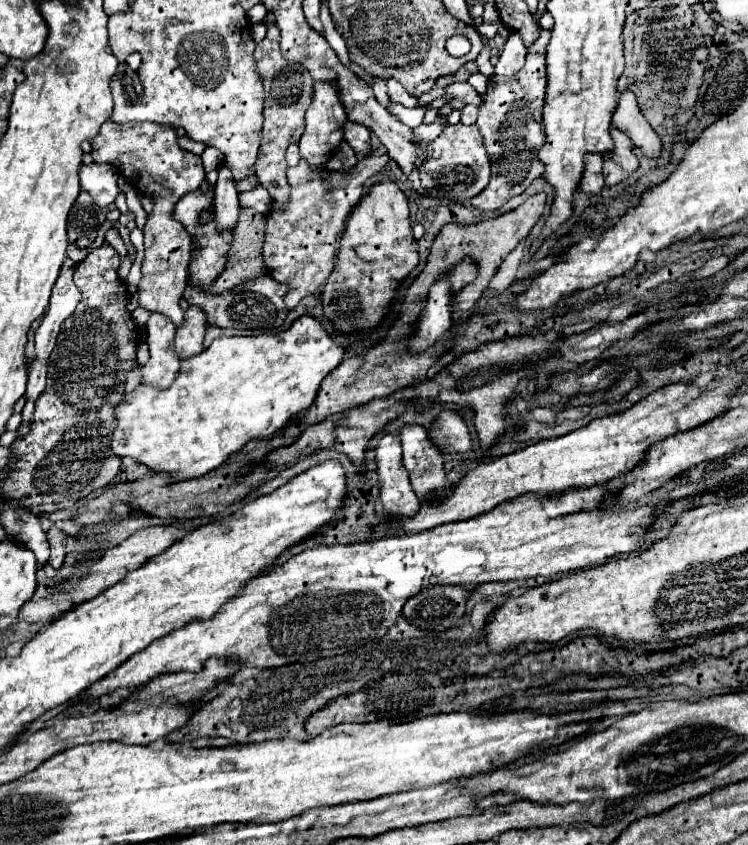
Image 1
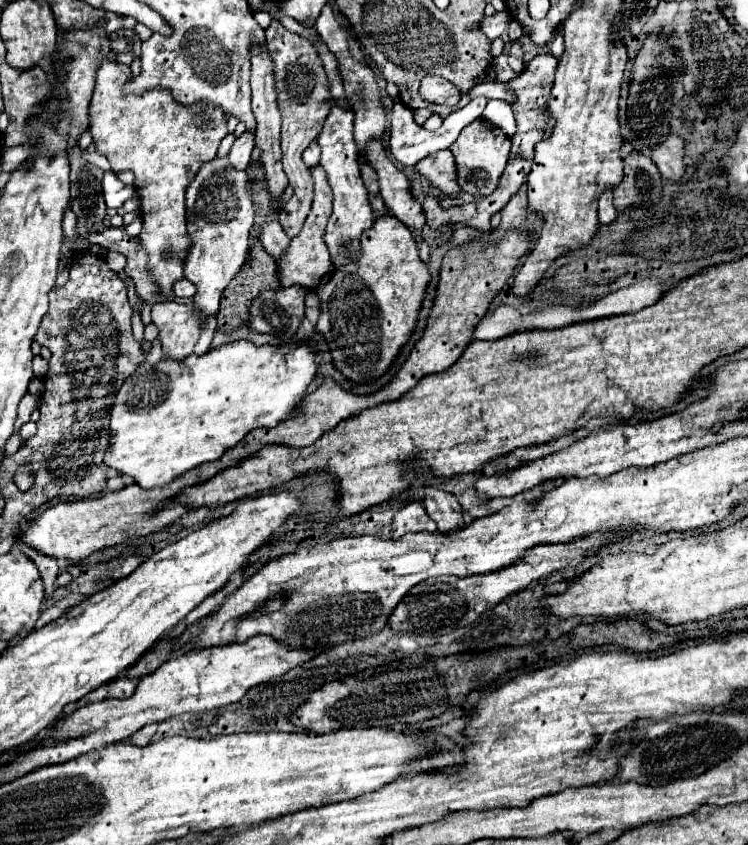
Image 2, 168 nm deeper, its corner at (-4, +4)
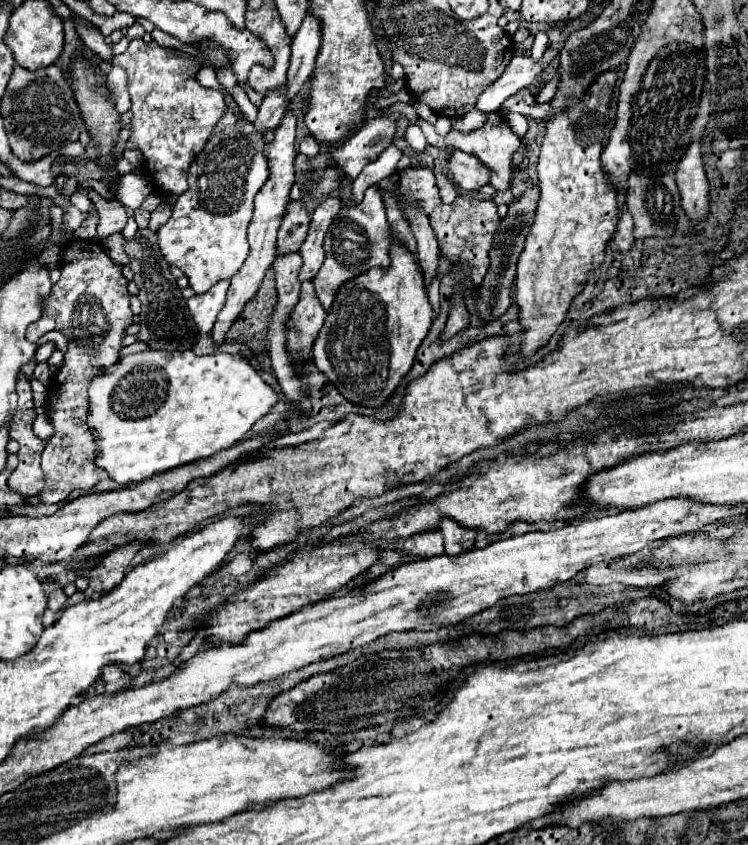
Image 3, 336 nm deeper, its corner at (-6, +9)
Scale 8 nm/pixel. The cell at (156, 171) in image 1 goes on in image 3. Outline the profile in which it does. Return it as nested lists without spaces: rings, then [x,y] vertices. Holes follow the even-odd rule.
[[[133,40],[111,64],[125,68],[129,76],[129,94],[133,102],[133,132],[129,140],[141,148],[149,180],[159,192],[183,194],[187,190],[191,162],[203,150],[215,124],[225,114],[225,96],[219,90],[205,88],[197,82],[197,72],[201,68],[197,60],[163,48],[157,42],[145,44],[143,40]]]

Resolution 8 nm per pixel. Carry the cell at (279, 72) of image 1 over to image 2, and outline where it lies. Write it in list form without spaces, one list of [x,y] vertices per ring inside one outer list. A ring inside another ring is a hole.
[[[277,19],[271,21],[265,33],[267,33],[267,51],[271,55],[275,73],[277,107],[281,111],[281,161],[289,185],[293,187],[293,197],[279,211],[279,221],[283,225],[283,231],[289,237],[295,237],[301,231],[313,201],[313,179],[309,175],[309,169],[301,161],[301,151],[321,133],[321,127],[329,113],[331,93],[327,89],[327,75],[323,63],[305,37],[287,31]]]

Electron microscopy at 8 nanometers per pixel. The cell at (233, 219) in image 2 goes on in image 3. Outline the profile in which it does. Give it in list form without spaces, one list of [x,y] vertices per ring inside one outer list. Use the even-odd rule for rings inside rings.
[[[227,108],[215,134],[191,164],[189,190],[177,198],[171,218],[157,230],[163,258],[183,270],[195,294],[207,292],[219,280],[233,278],[249,254],[247,226],[253,216],[253,198],[269,174],[263,146],[265,140],[255,134],[255,126],[241,112]]]

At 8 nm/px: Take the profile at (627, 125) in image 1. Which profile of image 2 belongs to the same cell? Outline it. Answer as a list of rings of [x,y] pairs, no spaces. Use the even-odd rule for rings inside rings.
[[[671,133],[665,135],[665,139],[661,143],[657,143],[657,147],[653,147],[651,159],[659,167],[659,171],[665,179],[679,181],[685,171],[683,139],[677,135],[671,135]]]

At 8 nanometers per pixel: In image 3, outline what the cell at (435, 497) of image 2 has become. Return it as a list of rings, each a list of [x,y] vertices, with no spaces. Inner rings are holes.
[[[443,518],[439,528],[445,536],[445,554],[447,556],[459,556],[473,548],[475,538],[477,538],[475,530],[467,530],[449,518]]]

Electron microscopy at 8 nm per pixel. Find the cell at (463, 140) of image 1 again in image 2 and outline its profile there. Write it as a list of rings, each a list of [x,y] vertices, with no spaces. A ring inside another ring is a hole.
[[[477,119],[471,125],[467,125],[451,147],[451,153],[457,163],[457,183],[459,183],[461,191],[471,193],[475,197],[493,193],[497,187],[497,181],[505,169],[505,163],[509,159],[509,147],[511,147],[509,137],[499,127],[491,125],[489,121]]]

